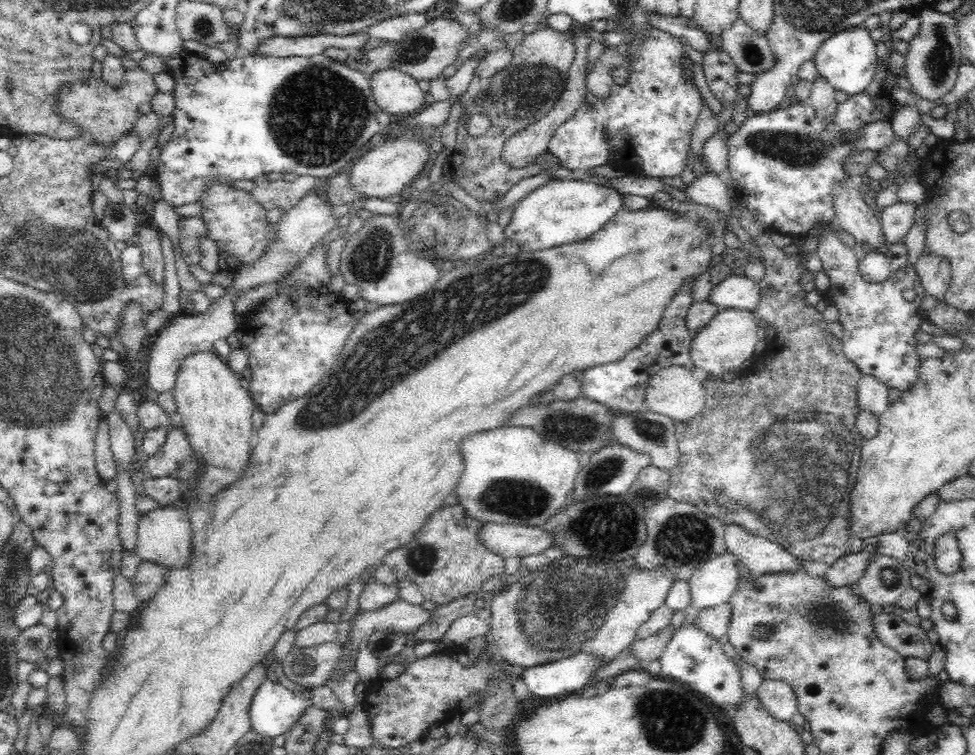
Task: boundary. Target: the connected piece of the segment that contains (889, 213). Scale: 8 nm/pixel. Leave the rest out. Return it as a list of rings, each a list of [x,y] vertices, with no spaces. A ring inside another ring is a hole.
[[[904,203],[883,208],[879,218],[882,244],[876,246],[876,252],[886,256],[889,246],[905,238],[914,223],[914,206],[914,203]]]

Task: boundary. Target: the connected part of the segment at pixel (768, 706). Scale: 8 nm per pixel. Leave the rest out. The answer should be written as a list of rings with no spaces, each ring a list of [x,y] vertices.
[[[763,680],[756,693],[765,709],[774,718],[790,724],[792,716],[797,713],[797,696],[789,684]]]

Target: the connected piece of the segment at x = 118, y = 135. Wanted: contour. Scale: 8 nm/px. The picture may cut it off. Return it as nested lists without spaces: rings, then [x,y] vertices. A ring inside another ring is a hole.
[[[140,67],[126,70],[120,86],[112,86],[100,77],[92,75],[72,80],[56,92],[54,111],[60,118],[74,123],[80,130],[79,137],[93,138],[93,141],[114,149],[118,140],[134,136],[135,122],[138,118],[138,106],[149,102],[156,94],[157,87],[149,73]]]

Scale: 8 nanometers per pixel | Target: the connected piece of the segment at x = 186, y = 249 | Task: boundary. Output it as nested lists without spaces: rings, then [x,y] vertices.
[[[201,216],[194,218],[178,218],[178,246],[188,268],[201,266],[203,258],[200,248],[203,239],[210,239],[207,234],[207,224]]]

